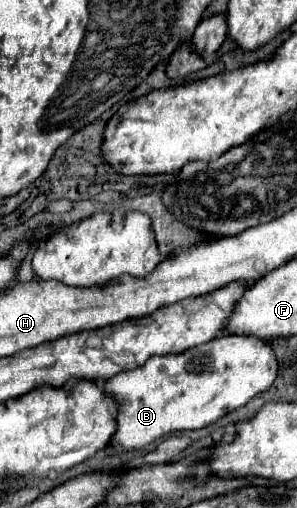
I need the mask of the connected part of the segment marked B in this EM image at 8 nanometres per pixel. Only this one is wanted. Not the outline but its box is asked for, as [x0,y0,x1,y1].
[104,335,278,451]

